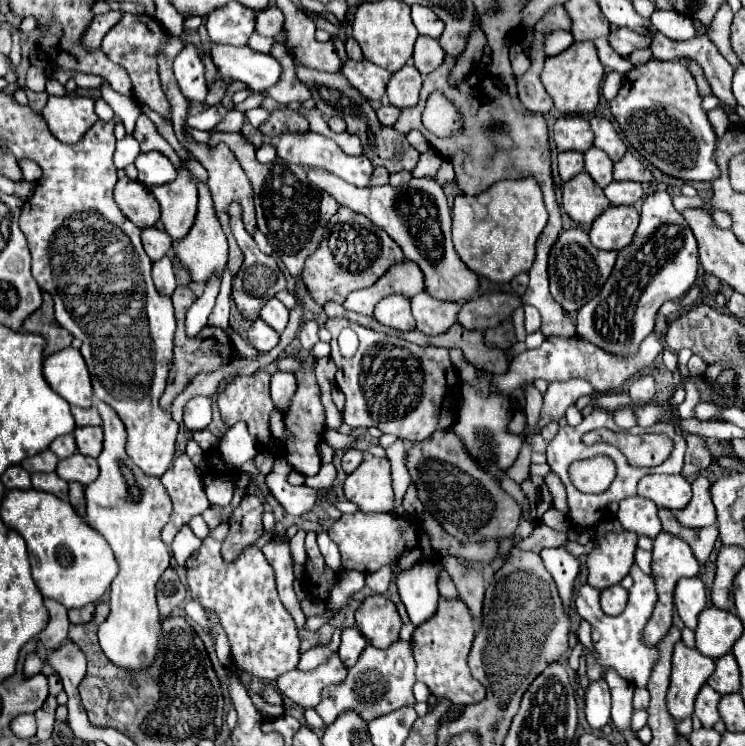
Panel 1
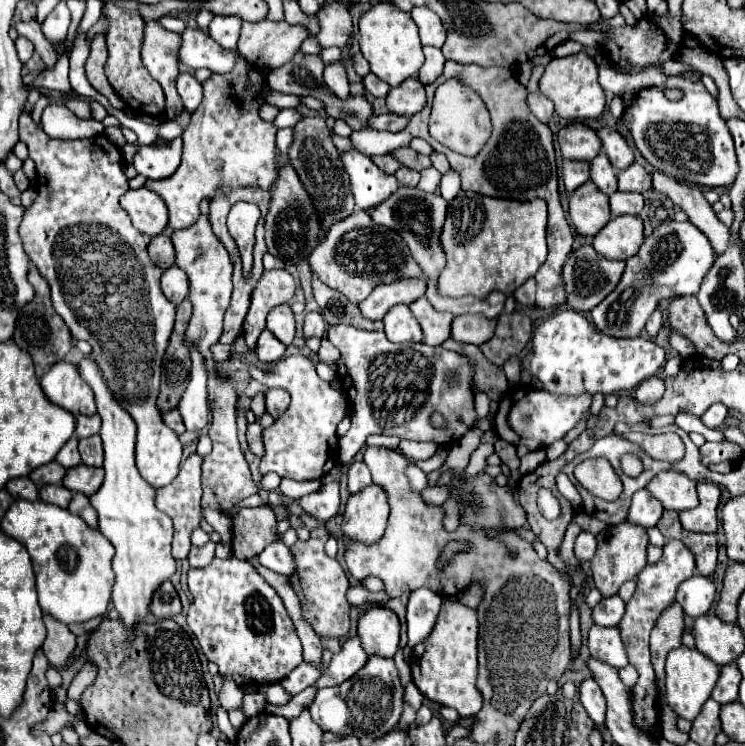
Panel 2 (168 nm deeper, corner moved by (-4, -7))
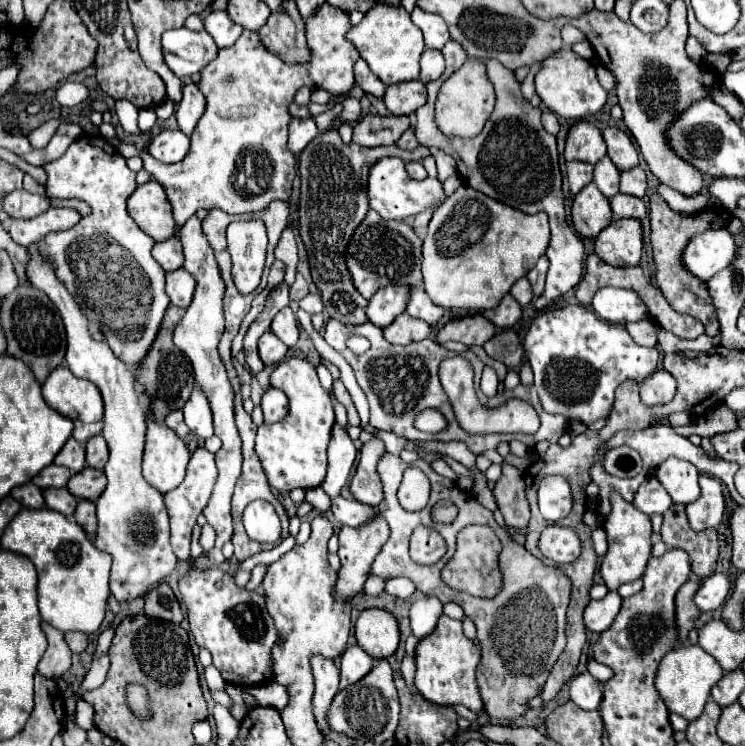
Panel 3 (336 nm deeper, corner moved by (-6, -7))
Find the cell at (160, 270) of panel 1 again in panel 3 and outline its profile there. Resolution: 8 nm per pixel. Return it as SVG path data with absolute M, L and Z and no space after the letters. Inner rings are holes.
M182 267L172 273L166 273L166 295L170 297L172 305L188 307L188 303L192 301L192 295L194 295L194 287L196 287L194 277L188 271L184 271Z

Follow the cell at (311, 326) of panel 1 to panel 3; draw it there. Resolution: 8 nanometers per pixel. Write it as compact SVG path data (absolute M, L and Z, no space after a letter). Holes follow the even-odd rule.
M316 293L316 295L306 295L306 297L300 301L300 307L302 307L306 313L310 313L310 315L322 313L322 299L320 299L318 293Z

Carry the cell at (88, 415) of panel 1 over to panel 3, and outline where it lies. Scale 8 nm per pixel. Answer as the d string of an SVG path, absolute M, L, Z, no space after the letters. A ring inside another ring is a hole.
M74 421L74 433L72 437L80 443L86 443L90 437L100 435L102 433L102 421L98 423L82 423L82 421Z

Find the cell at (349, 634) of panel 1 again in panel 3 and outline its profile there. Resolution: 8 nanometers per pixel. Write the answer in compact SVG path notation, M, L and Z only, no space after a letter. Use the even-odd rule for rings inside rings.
M360 645L348 647L340 661L340 689L362 679L372 669L372 665L374 659Z

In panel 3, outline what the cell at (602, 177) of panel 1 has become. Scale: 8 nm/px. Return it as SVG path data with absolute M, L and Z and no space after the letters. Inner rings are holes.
M608 157L596 163L594 183L606 197L614 197L618 193L618 177L620 177L620 171L614 167L614 163L610 163Z

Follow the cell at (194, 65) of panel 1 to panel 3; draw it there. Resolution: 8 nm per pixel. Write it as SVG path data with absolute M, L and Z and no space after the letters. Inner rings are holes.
M194 83L190 85L184 85L182 89L184 97L182 101L178 103L178 109L176 109L176 119L178 119L178 127L190 135L198 123L198 119L202 117L204 113L204 95L202 91L198 91L198 87Z

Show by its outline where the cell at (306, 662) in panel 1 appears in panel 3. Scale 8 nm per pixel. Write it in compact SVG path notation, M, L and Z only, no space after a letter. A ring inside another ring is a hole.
M266 683L266 685L256 685L250 687L250 693L258 699L258 705L266 705L266 707L274 707L278 711L284 709L286 701L288 701L288 691L286 687L278 685L278 683Z

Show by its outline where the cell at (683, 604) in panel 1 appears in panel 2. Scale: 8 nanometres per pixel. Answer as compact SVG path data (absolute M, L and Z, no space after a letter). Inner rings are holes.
M694 575L684 581L676 591L676 601L682 605L684 613L690 617L706 615L716 597L716 587L708 577Z

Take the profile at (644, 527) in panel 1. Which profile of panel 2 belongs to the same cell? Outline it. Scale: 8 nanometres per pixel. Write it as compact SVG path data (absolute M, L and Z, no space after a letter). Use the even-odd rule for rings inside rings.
M640 489L640 491L636 491L634 497L632 497L628 521L638 523L638 525L650 529L650 527L654 527L654 525L658 523L658 519L662 517L662 511L664 511L662 503L660 503L656 497L652 497L650 491Z

